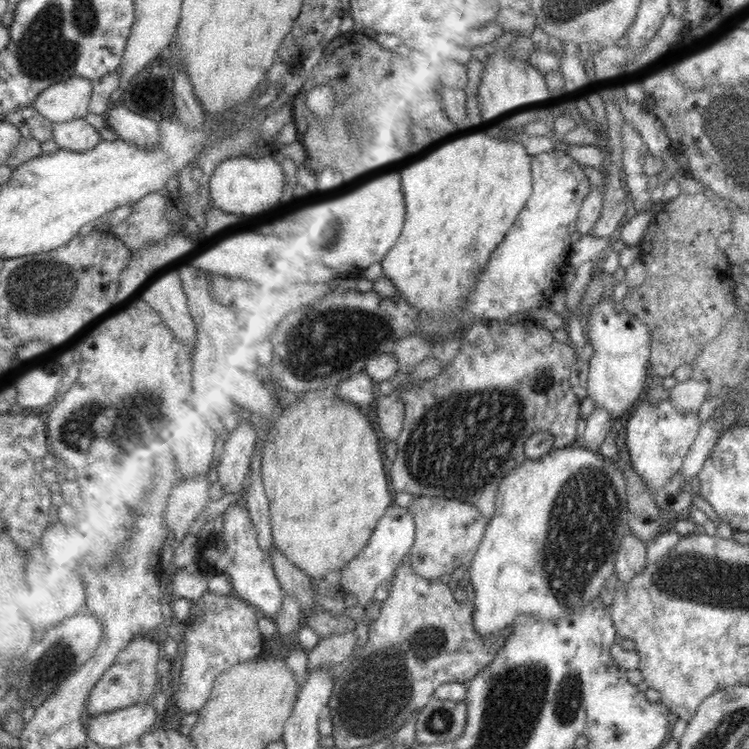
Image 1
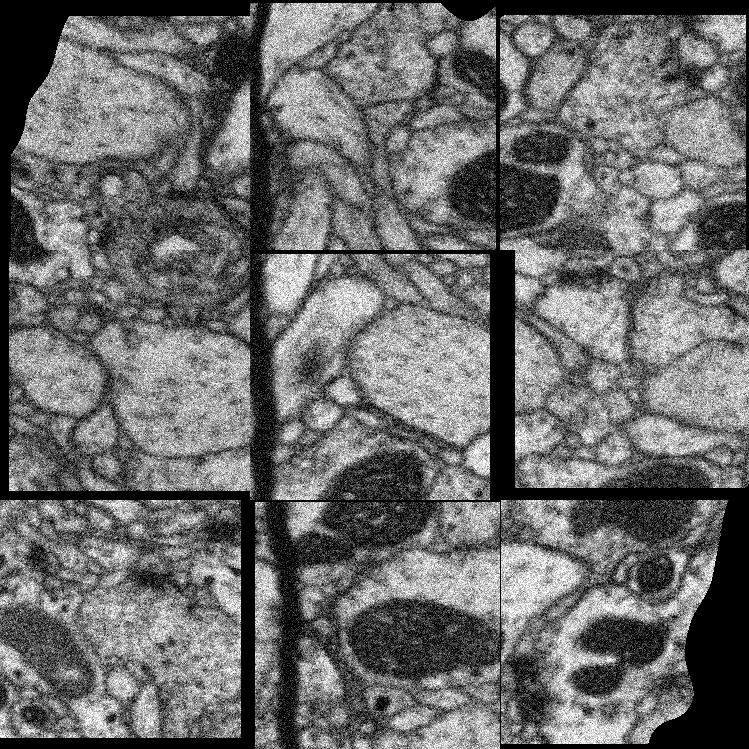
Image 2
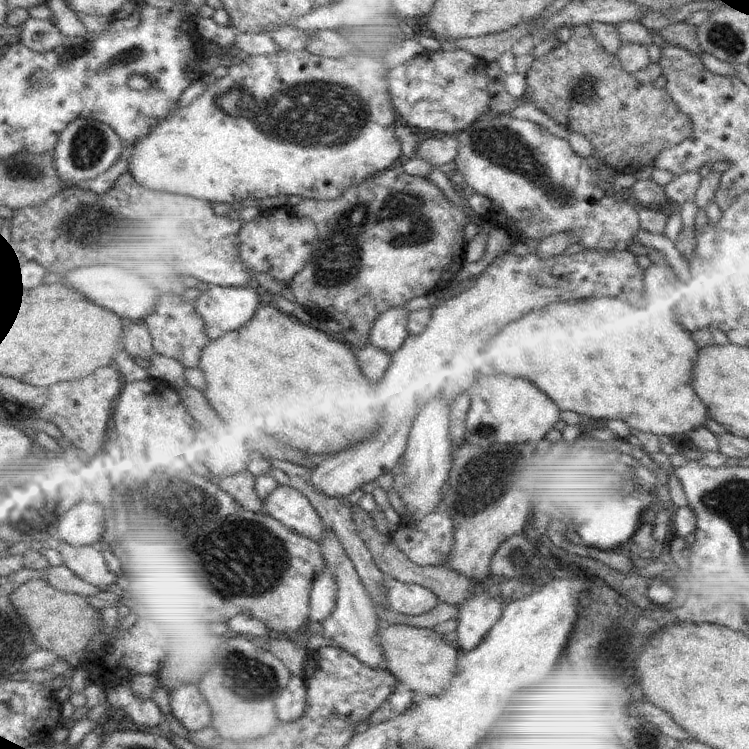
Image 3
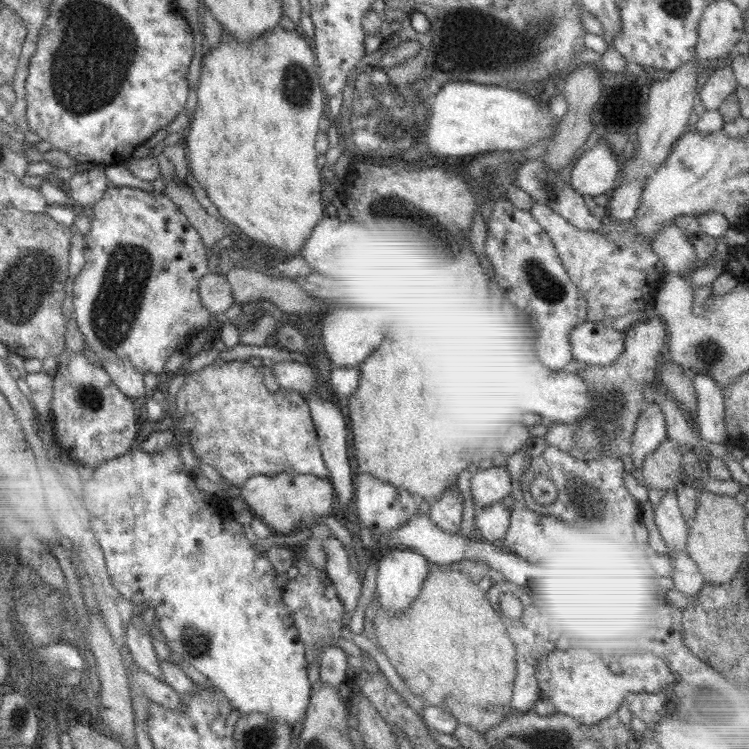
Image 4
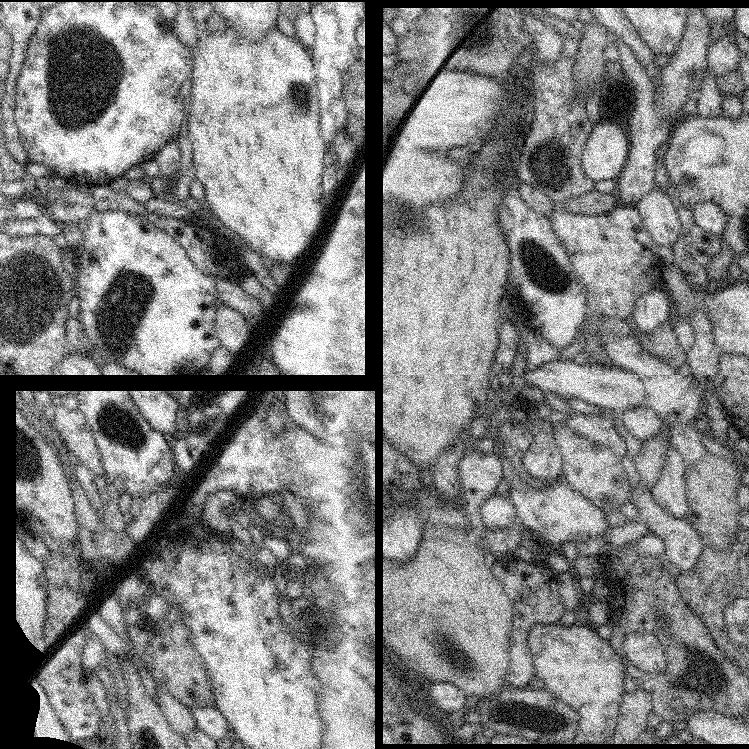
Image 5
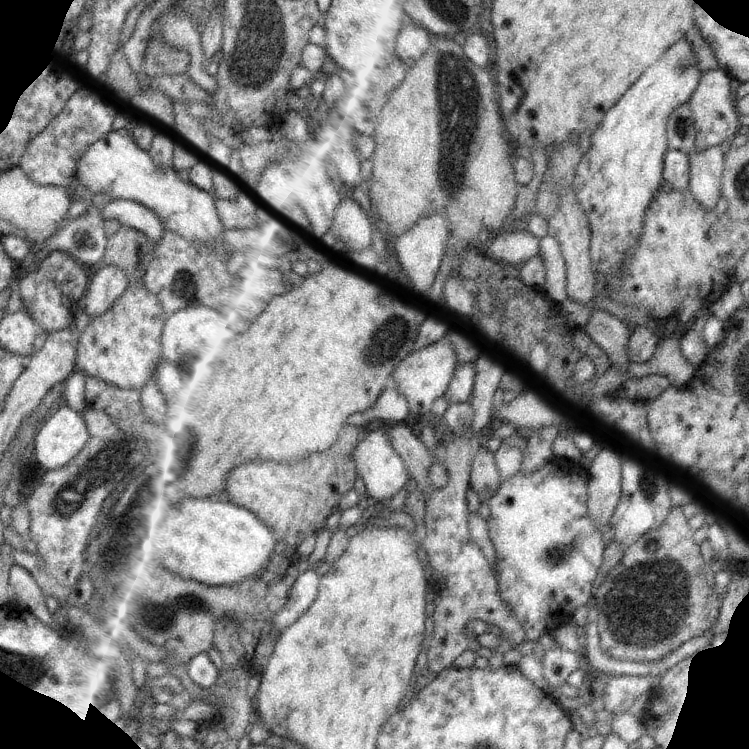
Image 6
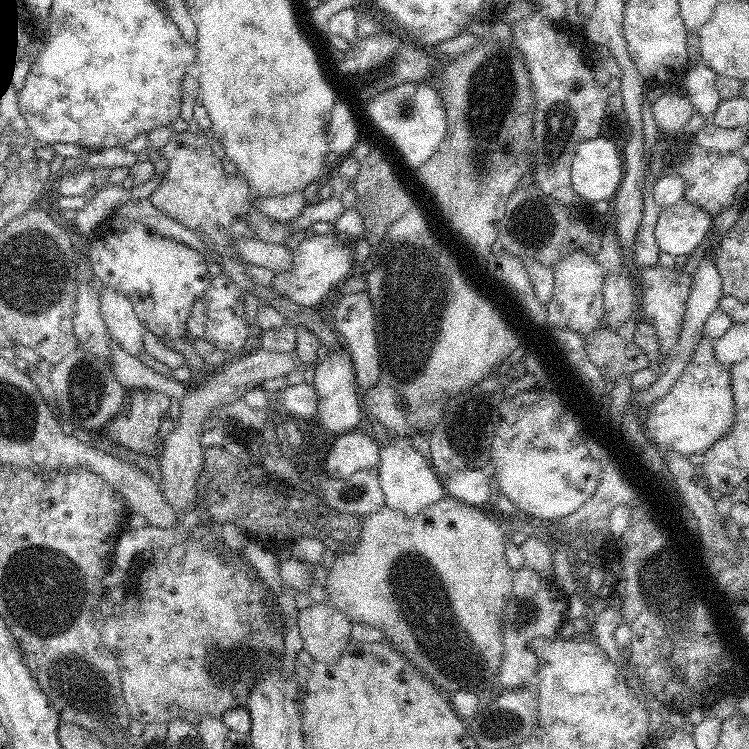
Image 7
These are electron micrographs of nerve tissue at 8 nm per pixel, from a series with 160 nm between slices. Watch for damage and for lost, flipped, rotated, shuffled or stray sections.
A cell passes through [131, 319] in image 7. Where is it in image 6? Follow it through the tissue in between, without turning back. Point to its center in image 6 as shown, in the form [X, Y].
[604, 483]

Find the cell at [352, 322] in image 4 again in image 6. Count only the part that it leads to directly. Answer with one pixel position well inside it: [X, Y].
[422, 376]

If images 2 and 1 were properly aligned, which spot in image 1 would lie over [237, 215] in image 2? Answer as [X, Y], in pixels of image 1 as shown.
[295, 149]

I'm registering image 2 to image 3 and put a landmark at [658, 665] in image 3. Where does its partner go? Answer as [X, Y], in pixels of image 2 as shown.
[111, 110]

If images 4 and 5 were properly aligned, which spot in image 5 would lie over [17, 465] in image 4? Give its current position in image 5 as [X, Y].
[49, 505]

